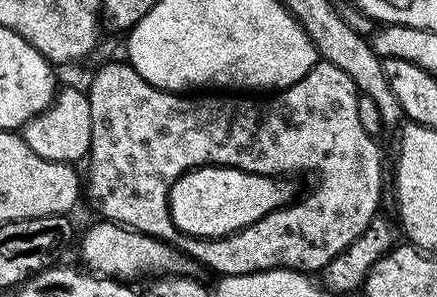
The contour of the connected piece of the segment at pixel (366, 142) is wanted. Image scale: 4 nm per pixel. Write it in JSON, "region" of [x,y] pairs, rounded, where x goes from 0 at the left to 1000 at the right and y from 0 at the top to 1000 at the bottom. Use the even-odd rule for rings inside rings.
{"region":[[[254,205],[254,209],[249,209],[249,212],[240,212],[240,215],[238,215],[238,222],[231,222],[231,226],[224,226],[224,229],[217,229],[217,239],[215,239],[215,249],[213,249],[213,253],[220,253],[220,256],[215,256],[215,259],[213,259],[213,266],[211,266],[211,283],[206,283],[206,286],[204,286],[204,293],[197,293],[197,316],[199,316],[199,323],[201,323],[201,337],[204,337],[204,340],[206,340],[206,421],[208,421],[208,424],[211,424],[211,471],[208,471],[208,475],[206,475],[206,502],[204,502],[204,505],[201,505],[201,519],[199,519],[199,525],[197,525],[197,552],[199,552],[199,549],[201,549],[201,589],[199,589],[199,576],[197,576],[197,670],[204,670],[204,677],[206,677],[206,680],[211,680],[211,684],[213,684],[213,690],[215,690],[215,694],[220,694],[220,710],[222,710],[222,717],[224,717],[224,721],[229,721],[229,724],[222,724],[222,727],[229,727],[229,731],[236,731],[236,734],[238,734],[238,737],[240,737],[240,741],[245,741],[245,747],[252,747],[252,751],[277,751],[277,754],[279,754],[279,758],[281,758],[281,764],[302,764],[302,768],[307,768],[307,771],[309,771],[309,774],[311,774],[311,778],[323,778],[323,781],[325,781],[325,785],[334,785],[334,788],[336,788],[336,791],[341,791],[341,795],[343,795],[343,798],[352,798],[352,801],[355,801],[355,805],[366,805],[366,808],[368,808],[368,811],[371,811],[371,815],[373,815],[373,818],[384,818],[384,822],[387,822],[387,825],[389,825],[389,828],[391,828],[391,832],[394,832],[394,835],[396,835],[396,838],[400,838],[400,842],[403,842],[403,845],[414,845],[414,852],[416,852],[416,855],[419,855],[419,859],[432,859],[432,862],[435,862],[435,865],[437,865],[437,872],[446,872],[446,875],[449,875],[449,882],[451,882],[451,889],[455,889],[455,896],[458,896],[458,899],[460,899],[460,902],[467,902],[467,899],[478,899],[478,906],[481,906],[481,909],[485,909],[485,912],[497,912],[497,919],[499,919],[499,923],[497,923],[497,929],[503,929],[503,933],[510,933],[510,929],[517,929],[517,926],[561,926],[561,923],[563,923],[563,919],[590,919],[590,916],[593,916],[593,912],[636,912],[636,909],[643,909],[643,906],[657,906],[657,909],[661,909],[661,912],[693,912],[693,916],[698,916],[698,919],[723,919],[723,916],[730,916],[730,912],[732,912],[732,909],[735,909],[735,906],[739,906],[739,899],[741,899],[741,896],[744,896],[744,892],[748,892],[748,886],[751,886],[751,882],[755,882],[755,879],[757,879],[757,875],[760,875],[760,872],[762,872],[762,869],[764,869],[764,865],[773,865],[773,852],[783,852],[783,848],[785,848],[785,845],[787,845],[787,842],[789,842],[789,838],[792,838],[792,825],[801,825],[801,822],[803,822],[803,818],[808,818],[808,815],[810,815],[810,811],[812,811],[812,808],[815,808],[815,801],[819,801],[819,798],[822,798],[822,795],[824,795],[824,788],[828,788],[828,781],[831,781],[831,778],[833,778],[833,774],[835,774],[835,771],[838,771],[838,758],[847,758],[847,744],[849,744],[849,741],[851,741],[851,737],[856,737],[856,734],[863,734],[863,724],[865,724],[865,710],[860,710],[860,694],[865,694],[865,690],[867,690],[867,684],[870,684],[870,508],[867,508],[867,502],[865,502],[865,498],[860,498],[860,478],[863,478],[863,471],[860,471],[860,468],[858,468],[858,465],[854,465],[854,458],[847,458],[847,455],[842,455],[842,451],[840,451],[840,448],[838,448],[838,441],[835,441],[835,438],[833,438],[833,434],[828,434],[828,418],[826,418],[826,411],[824,411],[824,407],[822,407],[822,401],[819,401],[819,347],[822,347],[822,333],[824,333],[824,320],[822,320],[822,316],[819,316],[819,310],[817,310],[817,303],[815,303],[815,290],[812,290],[812,286],[810,286],[810,273],[801,273],[801,259],[792,259],[792,246],[783,246],[783,232],[773,232],[773,219],[755,219],[755,215],[753,215],[753,212],[746,212],[746,209],[739,209],[739,205],[728,205],[728,209],[723,209],[723,212],[721,212],[721,215],[719,215],[719,222],[714,222],[714,229],[712,229],[712,232],[709,232],[709,246],[700,246],[700,259],[691,259],[691,273],[682,273],[682,276],[680,276],[680,279],[675,279],[675,283],[673,283],[673,286],[664,286],[664,290],[661,290],[661,293],[652,293],[652,296],[648,296],[648,300],[641,300],[641,303],[634,303],[634,306],[632,306],[632,310],[629,310],[629,313],[613,313],[613,316],[606,316],[606,320],[604,320],[604,323],[602,323],[602,327],[561,327],[561,323],[558,323],[558,320],[556,320],[556,316],[549,316],[549,313],[405,313],[405,310],[400,310],[400,306],[373,306],[373,303],[371,303],[371,300],[368,300],[368,293],[355,293],[355,290],[352,290],[352,286],[343,286],[343,283],[341,283],[341,279],[339,279],[339,276],[336,276],[336,273],[334,273],[334,269],[332,269],[332,266],[330,266],[330,263],[325,263],[325,259],[323,259],[323,256],[320,256],[320,249],[316,249],[316,242],[314,242],[314,239],[309,239],[309,236],[307,236],[307,232],[304,232],[304,226],[302,226],[302,215],[300,215],[300,212],[295,212],[295,209],[291,209],[291,205],[277,205],[277,212],[270,212],[270,209],[272,209],[272,205]],[[467,559],[522,559],[522,562],[533,562],[533,566],[535,566],[535,569],[545,569],[545,572],[558,572],[558,576],[568,576],[568,579],[570,579],[570,582],[572,582],[572,586],[600,586],[600,589],[622,589],[622,593],[638,593],[638,589],[641,589],[641,586],[643,586],[643,582],[668,582],[668,579],[659,579],[659,576],[686,576],[686,572],[691,572],[691,569],[693,569],[693,562],[698,562],[698,569],[700,569],[700,572],[705,572],[705,576],[725,576],[725,582],[728,582],[728,586],[732,586],[732,606],[728,606],[728,609],[725,609],[725,616],[723,616],[723,633],[719,633],[719,636],[716,636],[716,643],[714,643],[714,646],[709,646],[709,650],[707,650],[707,657],[705,657],[705,660],[700,660],[700,663],[698,663],[698,670],[696,670],[696,673],[691,673],[691,677],[689,677],[689,670],[686,670],[686,673],[684,673],[684,677],[677,677],[677,680],[670,680],[670,684],[668,684],[668,687],[666,687],[666,690],[661,690],[661,694],[650,694],[650,697],[645,697],[645,700],[641,700],[641,704],[638,704],[638,707],[632,707],[632,710],[627,710],[627,714],[622,714],[622,721],[620,721],[620,724],[609,724],[609,727],[604,727],[604,731],[600,731],[600,737],[597,737],[597,741],[593,741],[593,744],[588,744],[588,747],[586,747],[586,751],[581,751],[581,754],[574,754],[574,758],[572,758],[572,761],[570,761],[570,764],[563,764],[563,768],[554,768],[554,771],[551,771],[551,778],[545,778],[545,781],[535,781],[535,785],[533,785],[533,788],[531,788],[531,791],[522,791],[522,795],[517,795],[517,798],[513,798],[513,801],[506,801],[506,805],[455,805],[455,801],[453,801],[453,798],[449,798],[449,795],[430,795],[430,791],[421,791],[421,788],[419,788],[419,785],[416,785],[416,781],[412,781],[412,778],[410,778],[410,771],[407,771],[407,768],[403,768],[403,764],[400,764],[400,758],[398,758],[398,754],[396,754],[396,751],[394,751],[394,744],[391,744],[391,724],[389,724],[389,704],[387,704],[387,700],[384,700],[384,653],[387,653],[387,650],[389,650],[389,636],[391,636],[391,626],[394,626],[394,623],[398,623],[398,616],[400,616],[400,609],[403,609],[403,603],[407,603],[407,599],[412,599],[412,596],[416,596],[416,589],[419,589],[419,586],[426,586],[426,579],[428,579],[428,576],[435,576],[435,572],[444,572],[444,569],[446,569],[446,566],[449,566],[449,562],[467,562]]]}

